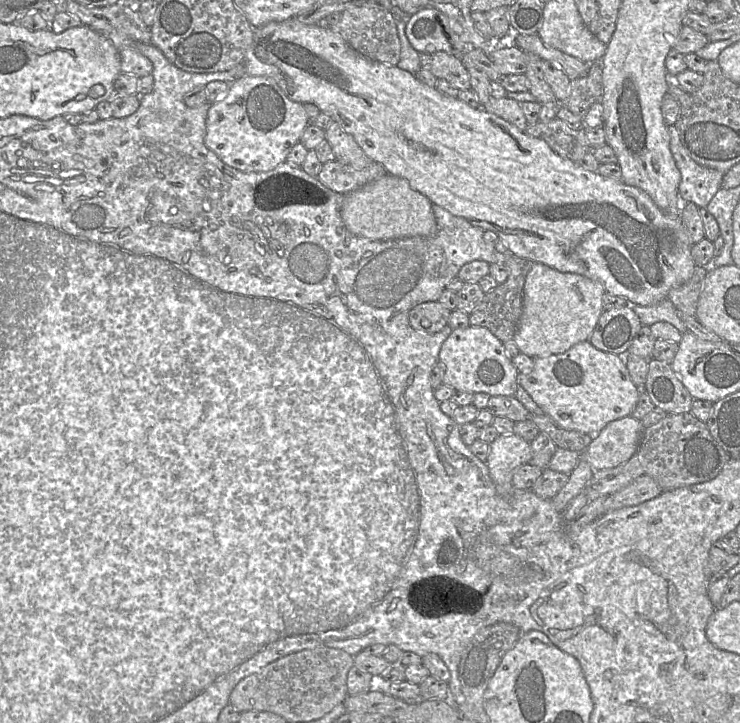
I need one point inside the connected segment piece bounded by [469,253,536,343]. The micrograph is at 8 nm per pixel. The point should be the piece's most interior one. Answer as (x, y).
(500, 310)

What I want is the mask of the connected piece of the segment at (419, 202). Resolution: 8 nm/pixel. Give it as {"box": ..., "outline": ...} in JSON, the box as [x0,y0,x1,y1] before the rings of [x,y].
{"box":[340,173,436,240],"outline":[[[387,173],[346,194],[340,213],[344,225],[352,234],[372,240],[391,240],[432,236],[436,232],[432,206],[432,202],[413,189],[407,180]]]}

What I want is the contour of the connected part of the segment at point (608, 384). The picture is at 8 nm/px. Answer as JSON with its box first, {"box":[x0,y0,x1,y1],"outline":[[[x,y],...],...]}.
{"box":[519,340,641,436],"outline":[[[588,340],[564,353],[535,358],[530,372],[519,373],[519,385],[560,426],[591,436],[610,422],[630,416],[641,392],[631,380],[625,357],[601,351]]]}

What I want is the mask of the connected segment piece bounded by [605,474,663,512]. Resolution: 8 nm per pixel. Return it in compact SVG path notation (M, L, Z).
M644 474L618 492L607 496L605 512L640 505L658 497L662 492L658 483Z

